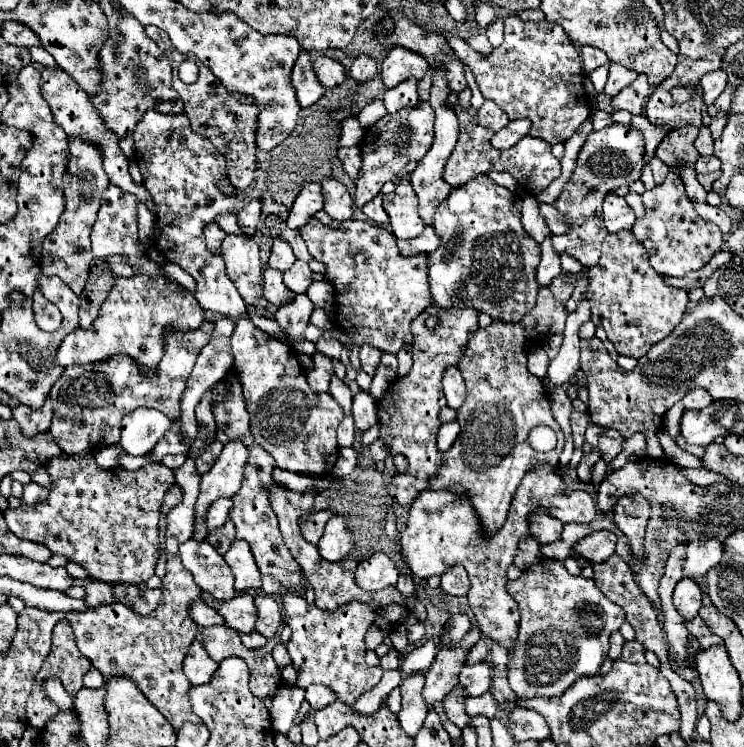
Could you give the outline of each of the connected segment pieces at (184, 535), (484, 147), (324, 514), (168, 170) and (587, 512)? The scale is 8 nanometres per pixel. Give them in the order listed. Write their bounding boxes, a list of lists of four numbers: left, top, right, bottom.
[[66,460,202,730],[444,92,560,196],[302,510,334,544],[132,110,246,318],[400,464,596,648]]

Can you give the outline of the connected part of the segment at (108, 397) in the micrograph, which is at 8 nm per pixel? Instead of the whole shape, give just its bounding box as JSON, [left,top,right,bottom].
[48,320,214,454]

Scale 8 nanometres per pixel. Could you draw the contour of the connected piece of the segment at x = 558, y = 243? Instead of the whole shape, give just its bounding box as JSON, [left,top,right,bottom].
[552,124,644,268]

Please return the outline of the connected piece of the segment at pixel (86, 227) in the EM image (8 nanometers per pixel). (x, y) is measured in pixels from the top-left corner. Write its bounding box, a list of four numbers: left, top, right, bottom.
[42,138,110,294]

